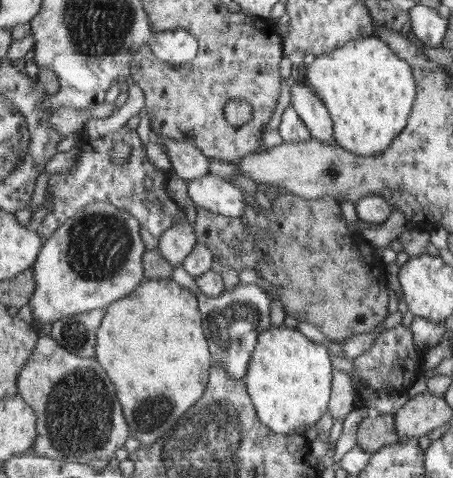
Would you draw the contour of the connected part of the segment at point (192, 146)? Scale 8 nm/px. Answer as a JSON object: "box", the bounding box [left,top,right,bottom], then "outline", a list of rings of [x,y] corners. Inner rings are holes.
{"box":[153,134,210,181],"outline":[[[158,134],[153,135],[158,137],[161,144],[168,146],[168,155],[176,175],[191,181],[209,174],[210,157],[197,148],[195,141],[179,141]]]}

